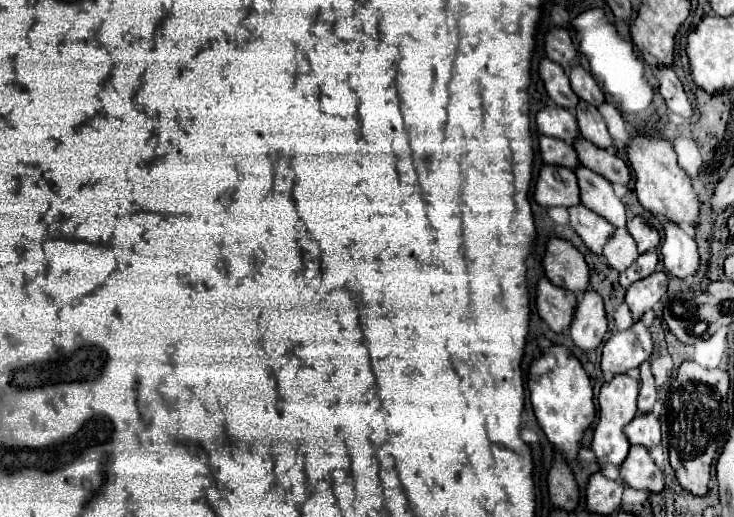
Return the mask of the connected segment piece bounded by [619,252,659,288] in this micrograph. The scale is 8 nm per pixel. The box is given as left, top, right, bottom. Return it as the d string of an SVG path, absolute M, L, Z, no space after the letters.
M645 252L645 254L641 254L625 272L621 272L621 276L619 276L621 286L623 286L623 288L629 288L633 282L643 280L643 278L647 278L649 274L653 274L653 272L657 270L657 262L659 262L659 258L657 258L655 252Z

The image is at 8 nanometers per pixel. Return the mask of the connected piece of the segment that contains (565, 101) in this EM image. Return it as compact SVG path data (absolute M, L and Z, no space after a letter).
M543 58L539 64L539 76L545 82L545 90L551 96L551 100L561 108L575 108L579 102L579 96L573 92L569 84L567 72L551 62L549 58Z

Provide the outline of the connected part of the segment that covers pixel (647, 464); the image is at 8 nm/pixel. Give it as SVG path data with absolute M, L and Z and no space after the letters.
M631 446L629 456L621 464L621 478L627 486L635 490L649 490L649 492L661 492L665 482L661 470L655 466L649 450L645 446Z

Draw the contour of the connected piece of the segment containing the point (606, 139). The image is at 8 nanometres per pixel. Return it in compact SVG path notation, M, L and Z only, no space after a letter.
M579 102L579 106L575 108L575 116L577 116L577 122L579 122L579 130L581 130L581 136L585 140L589 140L591 144L599 146L599 148L613 148L613 140L607 132L607 124L601 116L601 112L587 104L587 102Z

